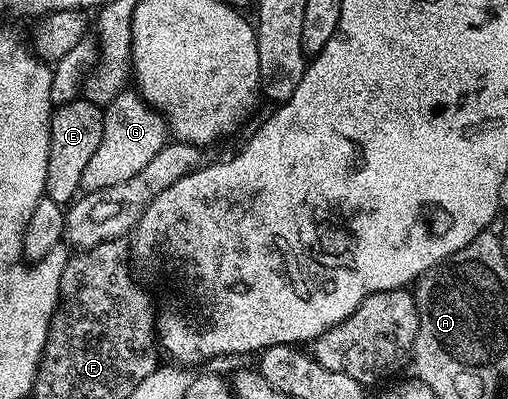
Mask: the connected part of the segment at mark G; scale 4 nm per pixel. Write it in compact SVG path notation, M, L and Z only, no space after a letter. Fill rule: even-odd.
M122 89L118 91L111 102L104 104L103 110L105 112L103 137L99 140L99 149L95 149L91 161L87 161L87 169L83 169L83 177L81 178L82 188L86 192L102 191L108 187L123 185L127 181L131 181L140 171L145 170L145 166L164 149L167 142L165 116L161 112L153 110L136 90Z

